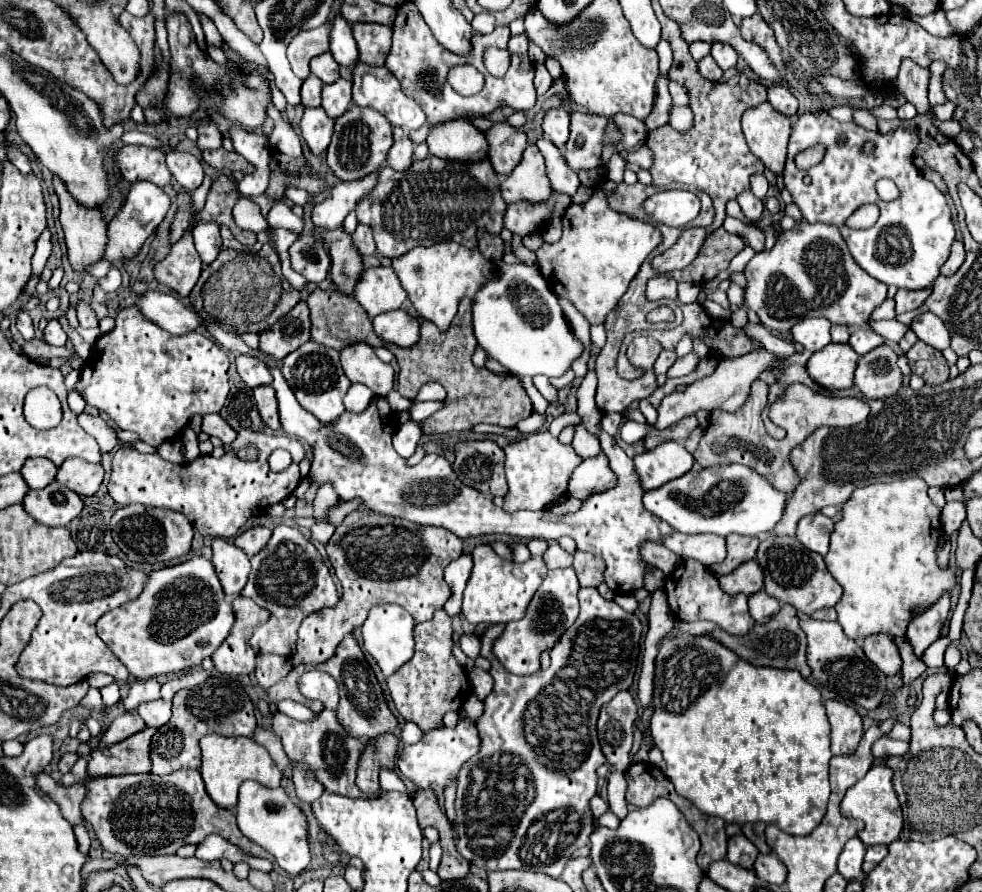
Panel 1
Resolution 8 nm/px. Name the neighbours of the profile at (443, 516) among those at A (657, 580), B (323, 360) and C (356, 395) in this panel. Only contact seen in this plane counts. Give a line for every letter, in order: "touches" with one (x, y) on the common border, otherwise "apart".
A: touches (646, 576)
B: touches (295, 395)
C: touches (363, 409)

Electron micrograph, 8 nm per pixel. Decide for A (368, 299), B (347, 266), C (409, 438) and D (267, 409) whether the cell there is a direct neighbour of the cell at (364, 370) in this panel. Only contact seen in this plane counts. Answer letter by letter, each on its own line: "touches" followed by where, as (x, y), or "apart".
A: apart
B: apart
C: apart
D: apart

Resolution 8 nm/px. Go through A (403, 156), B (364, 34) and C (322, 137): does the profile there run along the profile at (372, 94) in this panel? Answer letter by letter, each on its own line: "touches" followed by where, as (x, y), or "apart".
A: touches (401, 128)
B: touches (370, 64)
C: apart

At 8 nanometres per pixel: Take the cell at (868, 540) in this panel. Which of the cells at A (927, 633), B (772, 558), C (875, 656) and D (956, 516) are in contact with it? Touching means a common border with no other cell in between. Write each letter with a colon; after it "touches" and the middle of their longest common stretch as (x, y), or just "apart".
A: touches (923, 607)
B: touches (834, 578)
C: touches (877, 633)
D: touches (941, 523)

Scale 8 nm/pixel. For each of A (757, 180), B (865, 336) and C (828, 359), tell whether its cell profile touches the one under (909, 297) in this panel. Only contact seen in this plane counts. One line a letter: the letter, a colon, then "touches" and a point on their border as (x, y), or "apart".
A: apart
B: apart
C: apart

